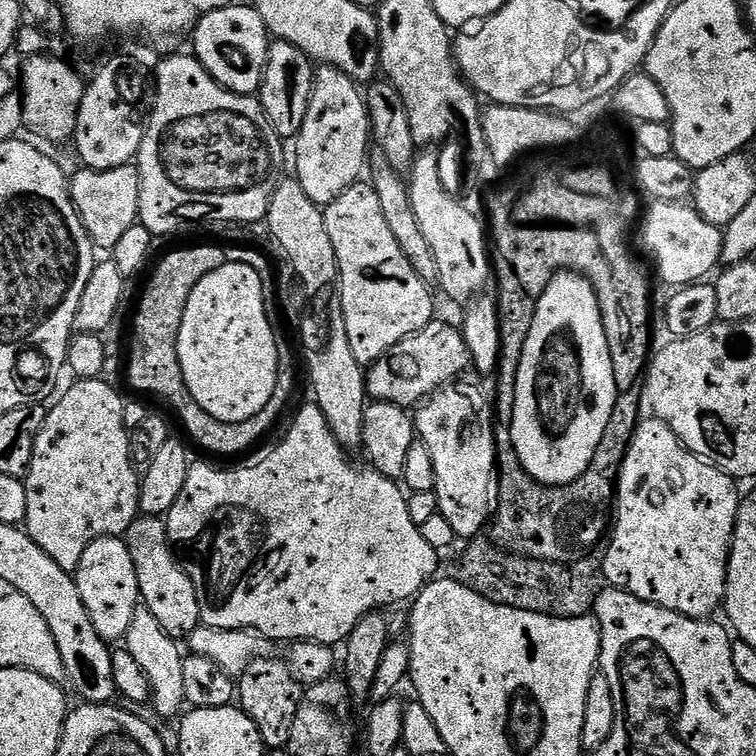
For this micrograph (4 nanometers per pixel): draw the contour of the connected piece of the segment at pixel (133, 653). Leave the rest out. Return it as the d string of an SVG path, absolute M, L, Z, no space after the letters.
M143 606L134 610L134 618L130 621L130 630L126 630L122 641L127 648L130 658L142 666L142 674L146 674L148 685L152 687L150 703L159 716L176 718L185 711L186 701L184 691L186 686L182 683L182 662L185 653L180 652L181 645L158 623L158 618L150 614L150 610Z

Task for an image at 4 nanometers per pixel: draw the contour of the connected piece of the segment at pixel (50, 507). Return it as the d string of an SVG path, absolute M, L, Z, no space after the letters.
M104 378L99 380L76 380L61 394L60 401L48 408L48 417L38 434L38 442L34 442L34 458L30 462L30 470L22 480L26 492L26 514L22 523L23 527L26 529L28 536L34 538L34 542L38 542L38 546L42 546L42 550L46 550L46 554L50 554L50 558L54 558L54 562L58 562L58 566L62 566L62 570L71 573L75 573L78 562L82 558L82 554L86 554L86 546L90 546L90 542L94 542L103 536L123 537L130 525L136 521L140 512L141 477L132 464L130 429L124 425L124 419L122 418L125 397L123 395L119 396L106 381L107 379Z

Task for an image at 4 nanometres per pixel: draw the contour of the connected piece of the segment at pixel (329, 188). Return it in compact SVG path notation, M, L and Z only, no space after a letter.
M321 67L314 76L306 122L302 122L302 130L294 141L295 179L306 190L306 198L321 206L334 202L334 198L361 179L360 171L363 168L365 171L370 156L370 113L365 97L356 88L359 88L357 81L342 70Z

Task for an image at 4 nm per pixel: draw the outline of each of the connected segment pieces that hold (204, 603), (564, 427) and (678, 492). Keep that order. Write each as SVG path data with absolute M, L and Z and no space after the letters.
M314 402L296 416L288 437L269 454L265 460L257 462L253 468L232 468L223 472L220 468L211 468L208 464L193 463L188 469L186 486L182 486L182 494L178 494L178 502L166 513L168 537L173 549L178 553L188 577L194 582L194 590L200 603L200 618L203 627L221 628L231 632L251 630L261 637L269 636L272 640L316 640L329 646L343 645L354 626L362 618L373 615L377 610L384 610L387 604L400 604L411 601L437 575L436 567L440 560L438 550L426 542L420 533L420 525L410 518L410 506L405 489L397 481L386 478L371 466L364 466L359 472L348 461L349 453L337 442L322 410Z
M571 270L559 272L546 286L546 290L538 297L536 302L536 313L534 314L534 326L530 326L530 334L526 338L525 348L521 356L523 363L518 366L516 397L514 398L513 420L512 420L512 445L517 451L518 458L522 466L531 474L532 479L539 484L546 484L550 487L558 487L564 484L573 483L579 476L583 475L590 466L595 452L600 450L599 442L606 431L606 426L610 423L611 414L617 398L617 390L614 380L614 367L610 360L610 347L606 342L606 330L604 329L604 319L600 313L600 300L596 296L596 291L592 289L592 284L587 276L581 276L578 272Z
M655 418L641 419L616 481L612 541L604 556L607 583L634 594L634 598L642 598L642 602L674 610L695 620L711 617L712 611L715 608L717 611L724 602L728 555L742 499L741 493L736 493L736 487L738 484L733 477L727 476L715 464L695 456L666 422Z

